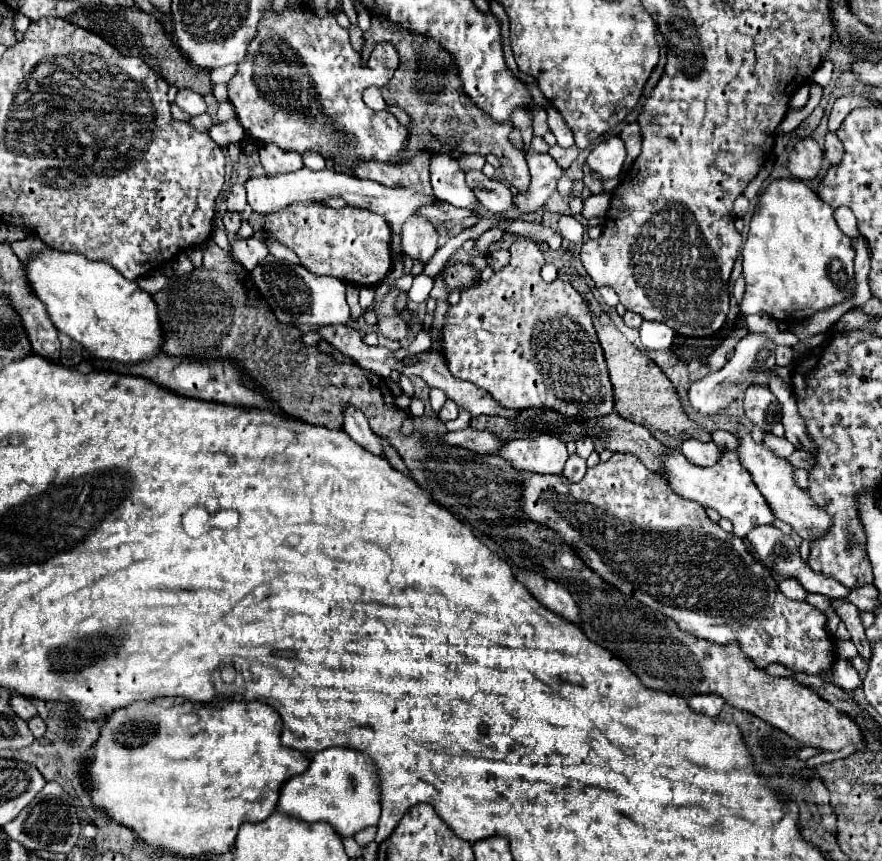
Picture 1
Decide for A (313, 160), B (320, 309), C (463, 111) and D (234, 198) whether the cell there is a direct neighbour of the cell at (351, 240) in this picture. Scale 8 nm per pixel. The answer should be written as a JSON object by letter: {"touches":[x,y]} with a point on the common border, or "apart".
{"A":"apart","B":{"touches":[322,274]},"C":"apart","D":"apart"}

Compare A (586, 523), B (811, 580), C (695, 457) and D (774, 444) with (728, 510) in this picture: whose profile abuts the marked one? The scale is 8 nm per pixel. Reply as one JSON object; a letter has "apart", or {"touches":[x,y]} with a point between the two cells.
{"A":{"touches":[683,496]},"B":{"touches":[754,527]},"C":{"touches":[697,464]},"D":"apart"}

